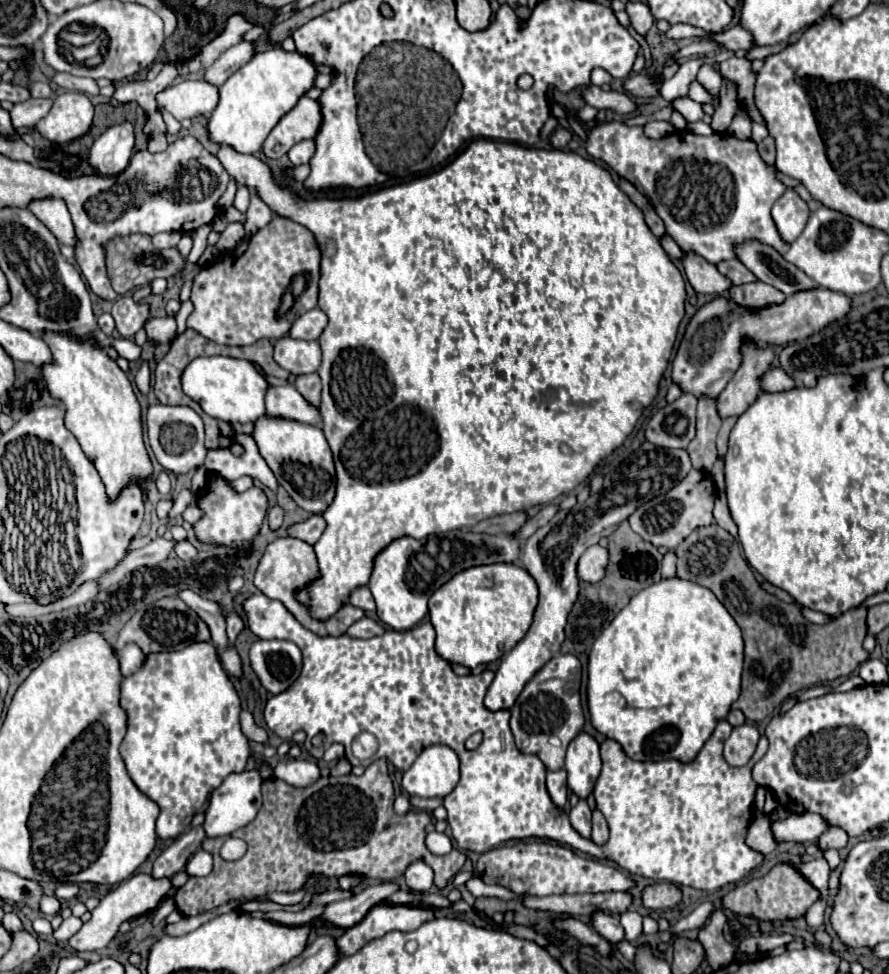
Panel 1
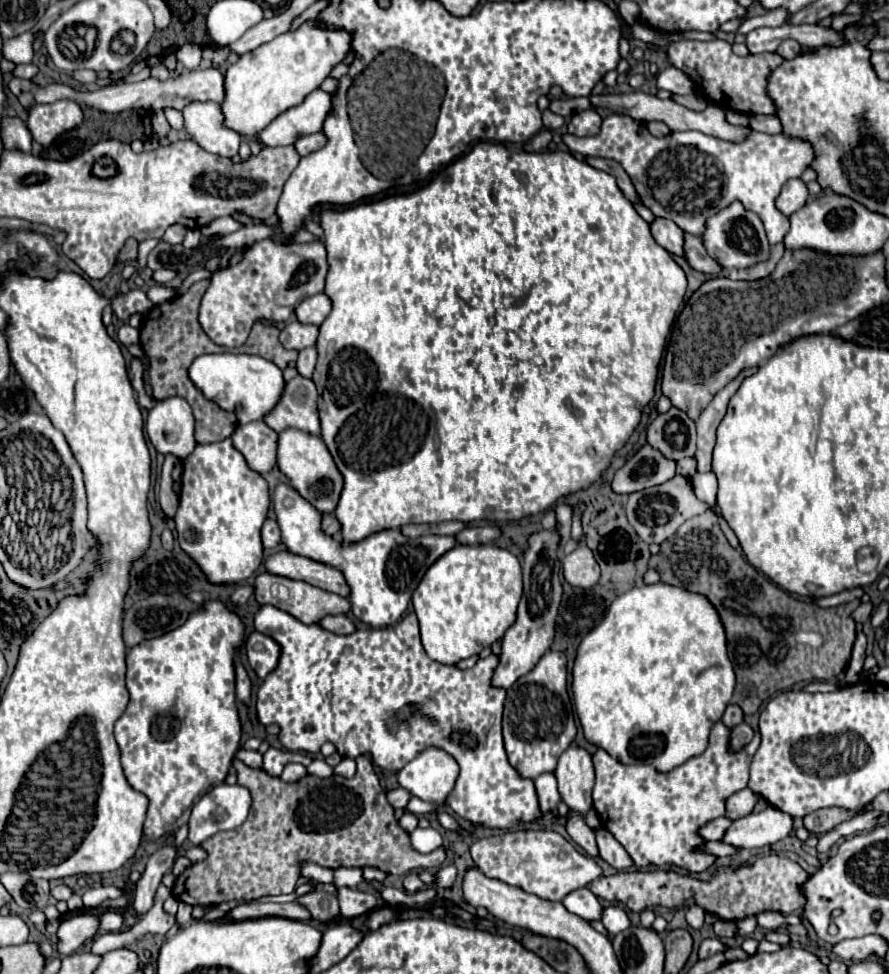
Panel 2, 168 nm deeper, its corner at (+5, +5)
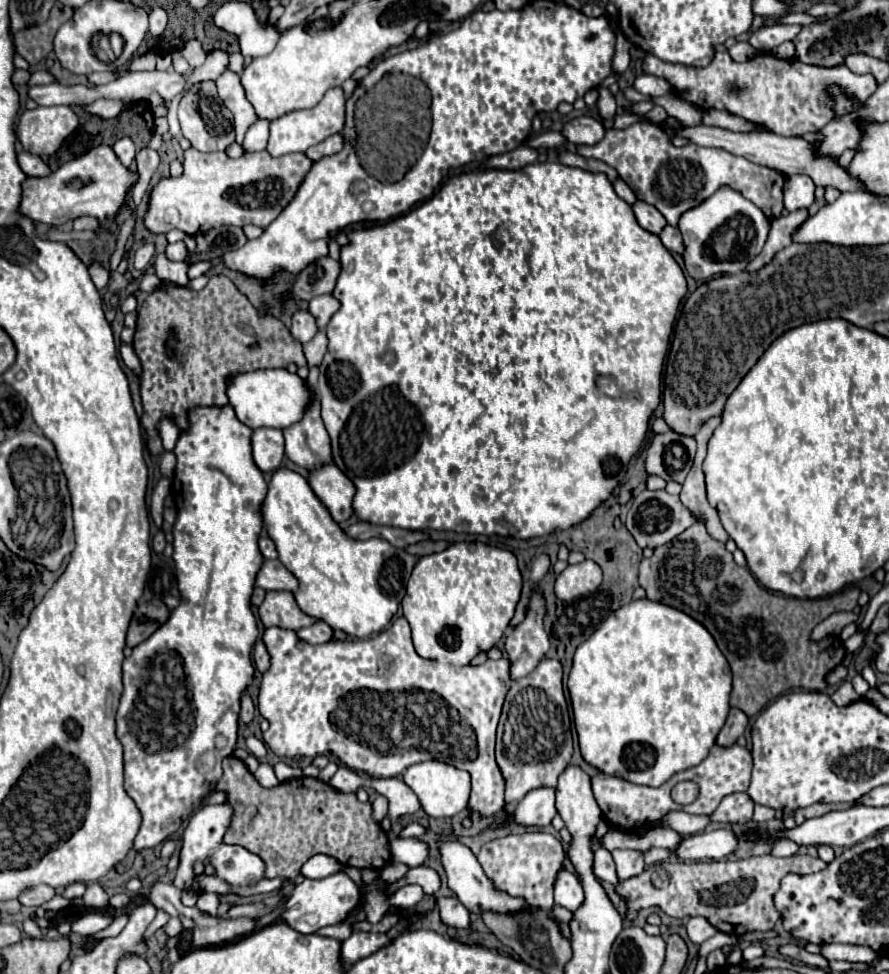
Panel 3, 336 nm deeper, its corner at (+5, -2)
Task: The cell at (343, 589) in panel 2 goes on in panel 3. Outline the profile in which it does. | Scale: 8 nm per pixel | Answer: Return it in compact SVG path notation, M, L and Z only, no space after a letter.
M279 559L263 561L257 573L257 585L265 591L297 591L297 579L279 563Z

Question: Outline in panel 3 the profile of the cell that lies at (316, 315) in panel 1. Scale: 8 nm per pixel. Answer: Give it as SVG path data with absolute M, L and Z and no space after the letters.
M329 293L317 295L315 299L309 301L309 311L315 315L319 329L325 329L325 325L327 325L329 319L335 315L335 311L339 309L339 305L341 305L341 303L339 303L333 295L329 295Z

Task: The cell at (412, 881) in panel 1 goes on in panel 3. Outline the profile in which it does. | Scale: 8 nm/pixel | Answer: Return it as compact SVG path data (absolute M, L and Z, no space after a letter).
M407 885L407 887L399 889L397 893L393 893L393 895L389 897L389 903L391 903L393 907L399 907L399 909L411 909L411 907L415 907L423 897L425 897L425 893L423 893L423 889L421 889L419 885Z

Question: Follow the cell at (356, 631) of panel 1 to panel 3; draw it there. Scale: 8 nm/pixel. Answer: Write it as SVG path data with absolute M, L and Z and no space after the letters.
M315 621L311 627L297 631L297 637L311 643L311 645L327 643L327 641L331 641L331 635L333 635L333 629L327 627L327 623L323 623L323 621Z

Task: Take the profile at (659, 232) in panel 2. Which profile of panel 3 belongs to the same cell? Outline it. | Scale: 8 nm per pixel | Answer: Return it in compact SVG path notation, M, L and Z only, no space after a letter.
M637 199L631 209L633 209L635 219L639 221L639 225L643 229L655 233L655 235L659 235L659 231L667 225L667 221L663 219L663 215L655 207L649 205L649 203L645 203L645 201L641 201L641 199Z

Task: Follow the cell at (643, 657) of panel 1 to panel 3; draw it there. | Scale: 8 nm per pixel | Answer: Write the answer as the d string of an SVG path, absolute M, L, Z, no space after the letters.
M639 599L623 605L617 609L613 615L607 617L607 621L587 639L583 641L575 655L573 655L573 667L567 679L567 687L571 693L571 707L573 707L573 719L575 719L575 729L579 737L579 749L583 759L599 769L605 775L621 777L625 781L631 781L635 785L649 785L649 787L659 787L663 785L673 773L679 773L683 769L699 765L709 749L715 745L715 739L727 719L729 713L729 693L731 693L731 669L725 659L725 655L719 651L715 639L709 635L709 631L701 625L695 623L689 615L683 615L683 611L675 611L673 607L663 607L663 603L651 603L649 599Z

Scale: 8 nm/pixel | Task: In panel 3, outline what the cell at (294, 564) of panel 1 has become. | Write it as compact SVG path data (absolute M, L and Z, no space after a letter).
M269 591L259 607L259 617L265 627L283 627L293 631L309 627L311 623L317 621L299 611L295 597L289 591Z

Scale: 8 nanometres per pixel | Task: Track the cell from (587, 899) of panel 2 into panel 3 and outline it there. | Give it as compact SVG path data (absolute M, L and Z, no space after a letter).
M559 869L553 893L555 893L555 903L569 911L575 911L575 907L583 903L583 889L579 887L579 879L567 869Z

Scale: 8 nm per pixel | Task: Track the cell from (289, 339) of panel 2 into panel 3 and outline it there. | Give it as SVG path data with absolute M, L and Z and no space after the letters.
M299 309L293 313L293 325L291 325L291 333L295 335L295 339L299 339L301 343L307 343L313 339L317 331L315 325L315 317L307 311L307 309Z

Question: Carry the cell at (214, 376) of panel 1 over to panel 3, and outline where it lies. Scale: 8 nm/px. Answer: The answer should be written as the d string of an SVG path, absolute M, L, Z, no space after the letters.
M287 369L251 371L247 375L235 375L233 383L227 387L227 395L239 421L249 425L251 429L259 427L285 429L301 421L311 401L315 399L309 385L297 373L289 373Z

